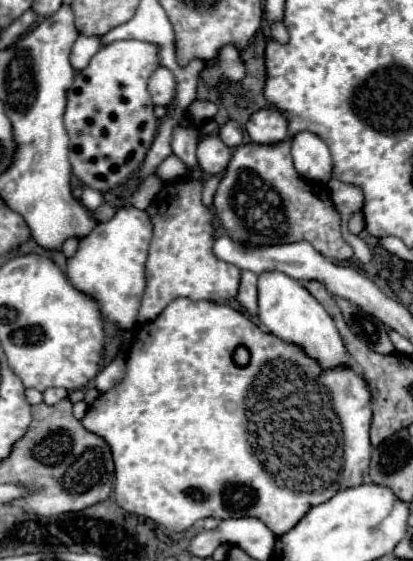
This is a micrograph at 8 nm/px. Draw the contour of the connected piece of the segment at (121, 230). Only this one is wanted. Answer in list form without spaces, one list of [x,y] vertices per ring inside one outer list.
[[[122,206],[112,220],[98,222],[88,236],[80,238],[76,254],[68,258],[66,274],[74,288],[98,300],[102,316],[116,322],[122,330],[130,330],[136,324],[140,300],[146,286],[144,264],[150,238],[152,224],[148,214],[134,206]]]

